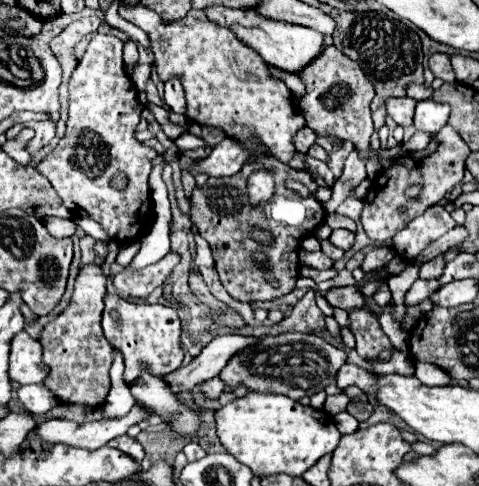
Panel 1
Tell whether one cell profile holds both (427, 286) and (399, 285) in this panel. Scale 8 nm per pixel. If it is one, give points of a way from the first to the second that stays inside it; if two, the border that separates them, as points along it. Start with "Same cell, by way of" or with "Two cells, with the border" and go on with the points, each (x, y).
Two cells, with the border (407, 308), (403, 305), (403, 297), (419, 277)

